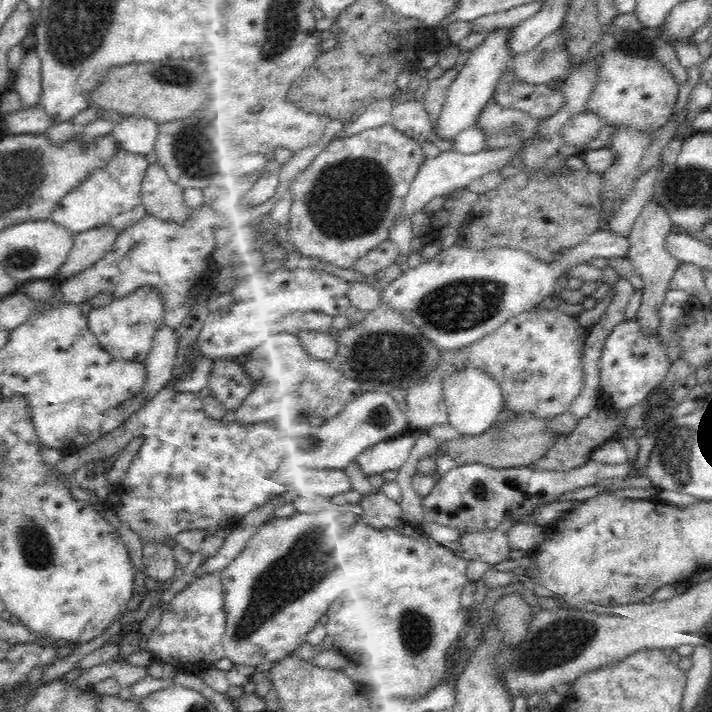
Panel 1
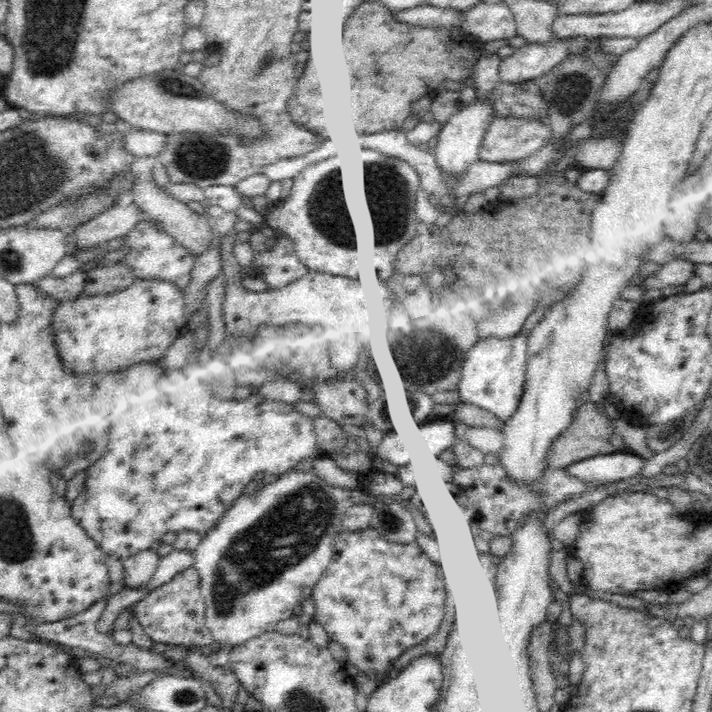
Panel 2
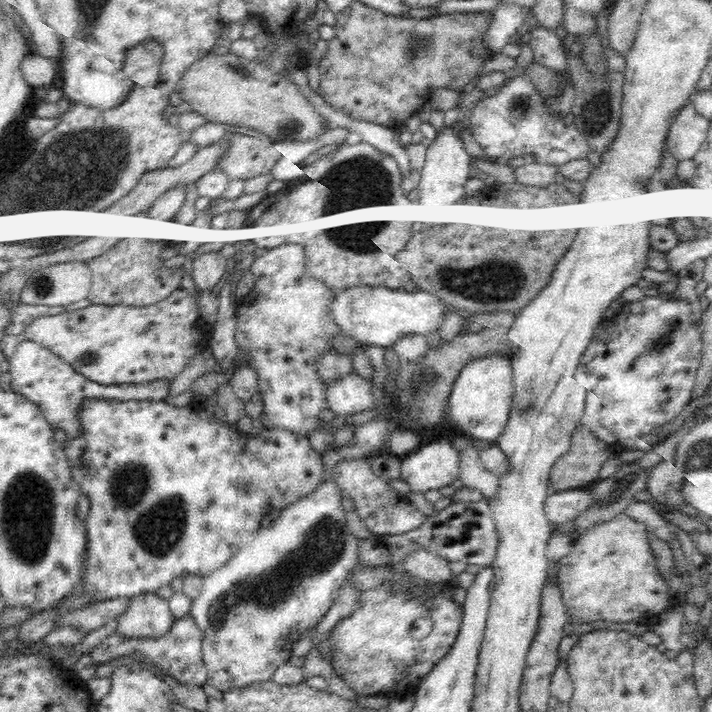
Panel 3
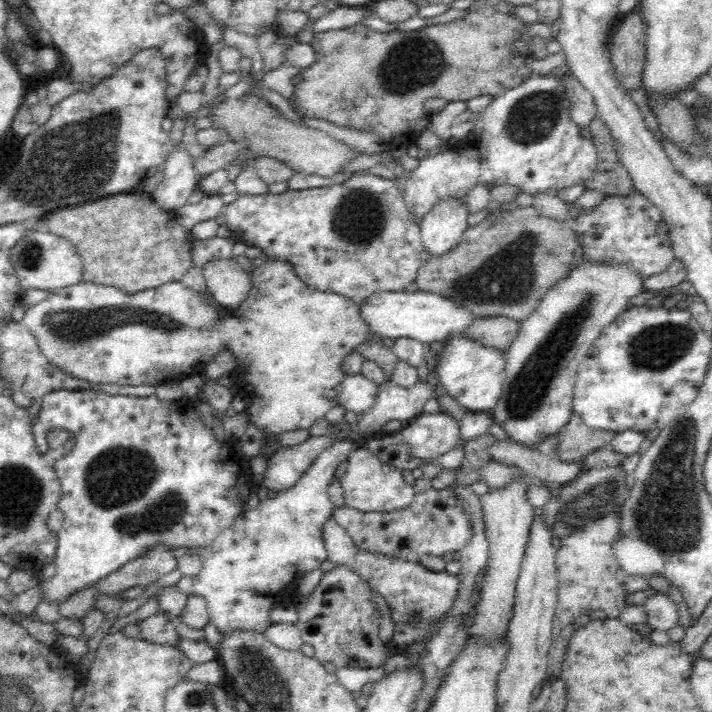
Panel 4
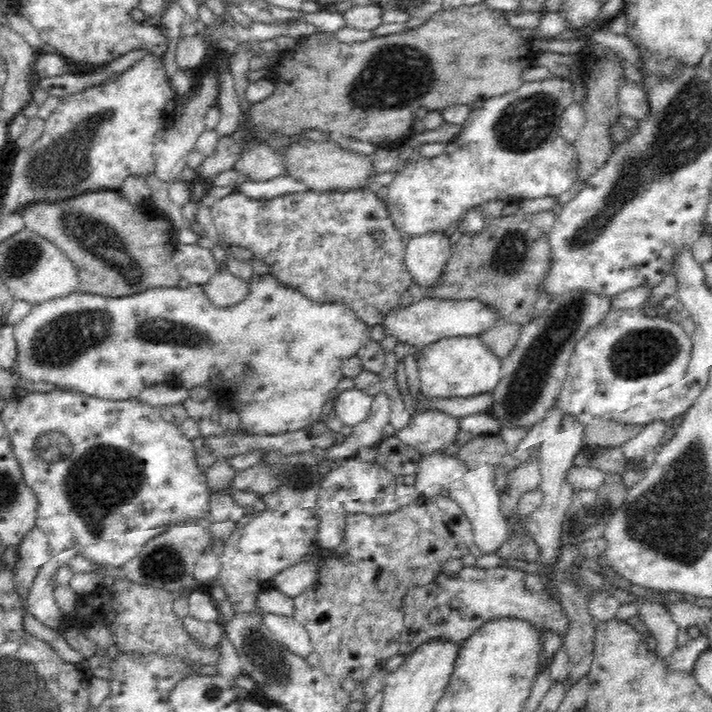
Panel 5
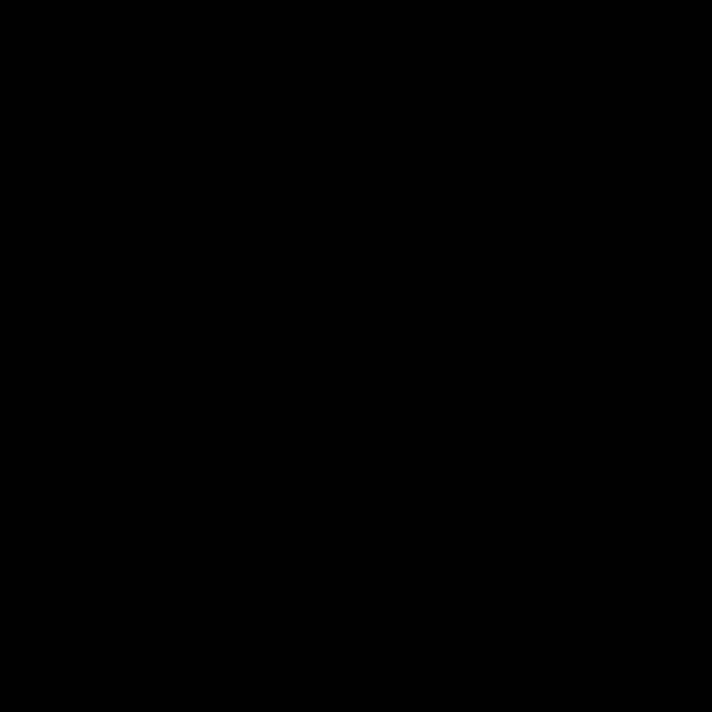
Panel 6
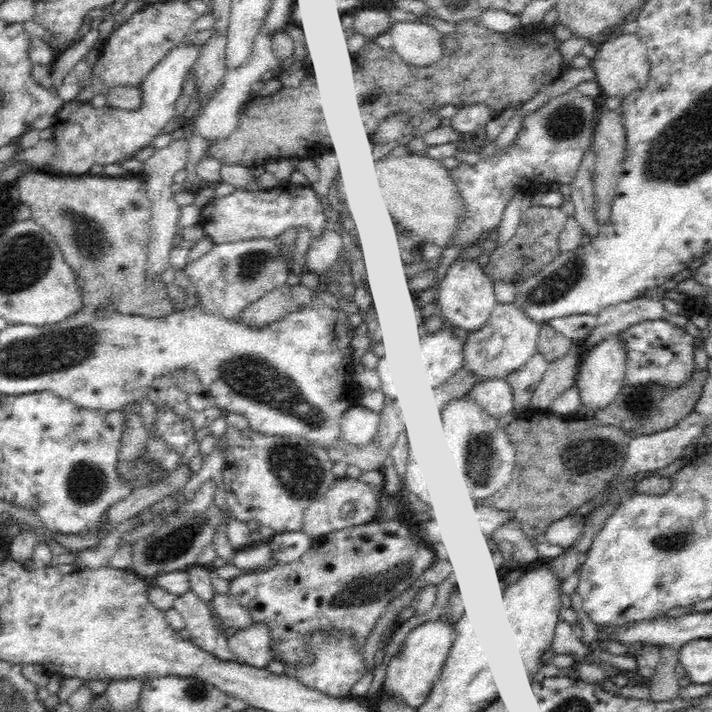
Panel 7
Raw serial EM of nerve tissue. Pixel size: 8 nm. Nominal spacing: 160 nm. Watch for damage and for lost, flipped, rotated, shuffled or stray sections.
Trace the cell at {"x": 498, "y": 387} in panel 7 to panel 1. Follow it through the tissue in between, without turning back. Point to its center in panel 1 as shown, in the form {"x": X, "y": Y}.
{"x": 391, "y": 456}

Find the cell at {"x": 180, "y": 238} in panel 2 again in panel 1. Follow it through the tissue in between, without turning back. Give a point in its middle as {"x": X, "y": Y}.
{"x": 163, "y": 199}

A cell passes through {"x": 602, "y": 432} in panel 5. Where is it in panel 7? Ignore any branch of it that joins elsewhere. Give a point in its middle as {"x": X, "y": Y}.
{"x": 640, "y": 409}

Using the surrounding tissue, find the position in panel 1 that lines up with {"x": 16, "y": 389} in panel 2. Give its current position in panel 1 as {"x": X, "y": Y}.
{"x": 30, "y": 383}

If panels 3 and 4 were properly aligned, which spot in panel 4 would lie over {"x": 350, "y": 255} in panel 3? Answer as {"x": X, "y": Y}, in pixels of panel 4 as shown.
{"x": 349, "y": 258}

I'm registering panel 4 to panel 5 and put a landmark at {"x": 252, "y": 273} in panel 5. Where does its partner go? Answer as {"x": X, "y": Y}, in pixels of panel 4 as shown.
{"x": 264, "y": 269}

